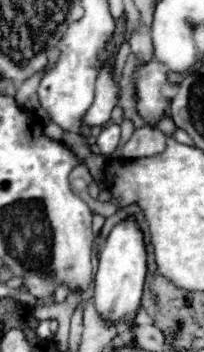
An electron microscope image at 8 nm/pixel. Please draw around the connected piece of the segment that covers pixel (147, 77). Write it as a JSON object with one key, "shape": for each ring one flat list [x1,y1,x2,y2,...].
{"shape":[[150,61,148,65,138,67,136,91,138,91,138,113,144,117,148,125,156,125,164,115,164,107,168,99,162,95,162,87,166,83,166,73,158,61]]}

